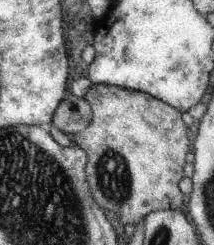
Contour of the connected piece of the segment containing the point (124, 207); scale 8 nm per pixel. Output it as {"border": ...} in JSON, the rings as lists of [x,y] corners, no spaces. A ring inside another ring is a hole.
{"border":[[[96,84],[88,88],[88,92],[83,96],[84,100],[88,102],[90,106],[90,124],[86,128],[82,128],[79,132],[74,133],[70,136],[72,143],[77,145],[84,153],[88,154],[88,163],[85,165],[85,176],[89,184],[90,196],[93,196],[94,202],[106,214],[111,215],[111,220],[116,220],[120,222],[122,226],[124,225],[136,225],[144,220],[151,211],[156,211],[158,209],[166,208],[178,208],[184,200],[182,200],[182,192],[178,190],[178,182],[182,180],[182,166],[184,166],[184,156],[188,154],[188,148],[190,146],[190,138],[188,138],[188,128],[182,124],[180,120],[180,112],[177,109],[172,108],[164,101],[157,100],[156,97],[150,96],[150,94],[145,94],[144,92],[130,91],[127,89],[117,88],[111,85]]]}

